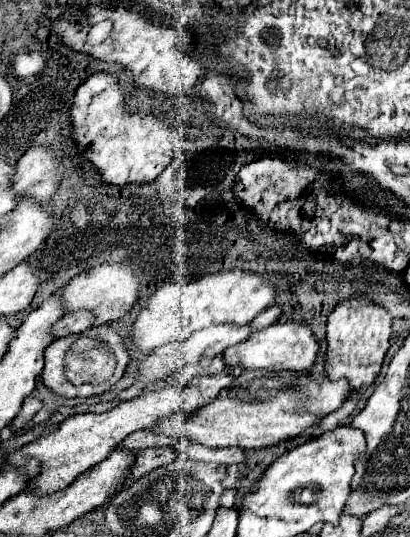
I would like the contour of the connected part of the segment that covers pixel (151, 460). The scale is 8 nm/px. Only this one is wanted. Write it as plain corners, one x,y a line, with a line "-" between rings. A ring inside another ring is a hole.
152,447
152,449
146,449
138,455
134,467
132,467
132,473
128,475
128,479
138,479
146,473
150,473
152,469
160,467
160,465
166,465
166,463
172,463
172,459
176,457
176,451
174,447

